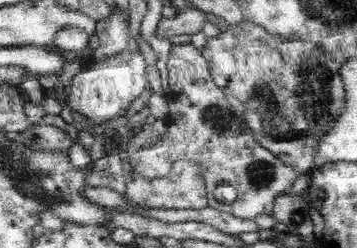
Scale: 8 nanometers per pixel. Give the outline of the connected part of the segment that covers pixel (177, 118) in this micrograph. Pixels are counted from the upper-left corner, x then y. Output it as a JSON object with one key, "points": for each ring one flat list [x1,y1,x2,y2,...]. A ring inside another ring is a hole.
{"points":[[191,43,172,44,166,66,170,85,170,92,165,96,169,109,165,118,167,131,156,145,131,151,132,168,153,179,166,176,175,161,191,160,201,167,208,207,243,219,253,219,260,213,273,216,274,201,295,183,299,177,297,170,286,165,246,132,245,122,237,119,227,96,213,81,209,62,203,57,202,49,197,49],[219,185,235,188,237,197,232,203,217,200,215,189]]}

